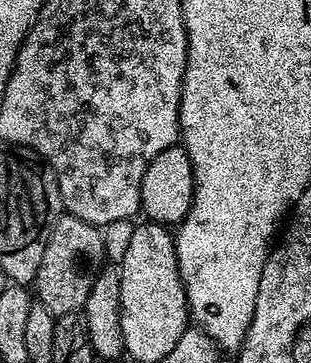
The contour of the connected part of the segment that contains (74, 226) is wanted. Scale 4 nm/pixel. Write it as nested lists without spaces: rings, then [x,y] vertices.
[[[59,215],[54,228],[50,230],[48,245],[44,249],[44,261],[40,261],[40,269],[32,284],[37,302],[47,307],[56,317],[82,311],[105,259],[104,237],[99,228],[93,227],[88,221],[80,221],[74,215]]]

